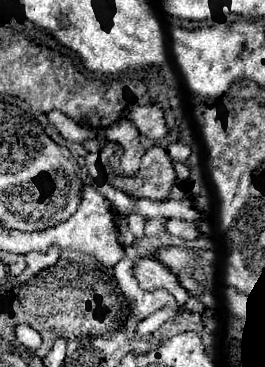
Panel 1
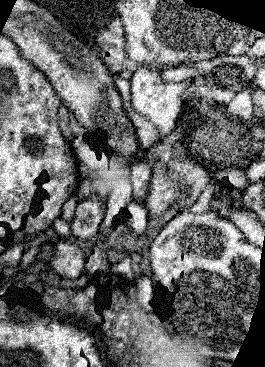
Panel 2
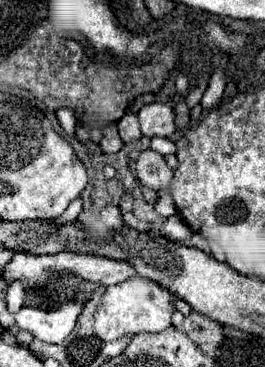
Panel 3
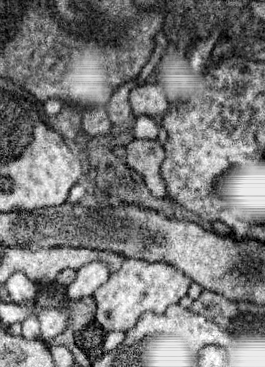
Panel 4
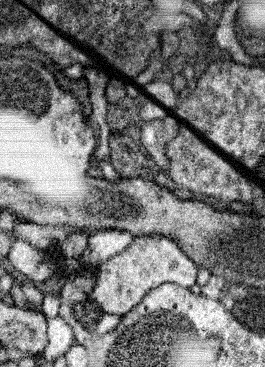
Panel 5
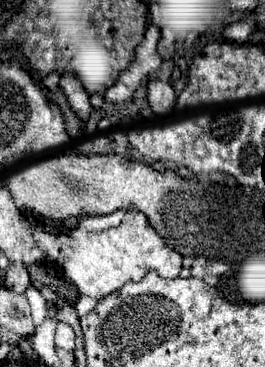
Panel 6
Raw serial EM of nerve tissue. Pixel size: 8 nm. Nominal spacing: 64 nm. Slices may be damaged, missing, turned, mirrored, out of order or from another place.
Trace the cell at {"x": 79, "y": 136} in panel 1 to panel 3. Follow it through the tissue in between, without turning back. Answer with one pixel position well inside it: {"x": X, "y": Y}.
{"x": 68, "y": 120}

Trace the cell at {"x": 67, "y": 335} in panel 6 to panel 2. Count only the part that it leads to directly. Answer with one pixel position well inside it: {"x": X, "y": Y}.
{"x": 261, "y": 47}

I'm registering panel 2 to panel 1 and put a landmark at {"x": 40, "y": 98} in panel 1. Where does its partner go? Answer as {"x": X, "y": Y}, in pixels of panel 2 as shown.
{"x": 155, "y": 327}

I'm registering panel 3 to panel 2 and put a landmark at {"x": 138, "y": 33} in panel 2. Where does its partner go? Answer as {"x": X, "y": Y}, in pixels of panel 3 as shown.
{"x": 180, "y": 360}

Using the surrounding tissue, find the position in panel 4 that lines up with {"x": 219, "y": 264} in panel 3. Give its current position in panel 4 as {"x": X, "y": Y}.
{"x": 218, "y": 243}

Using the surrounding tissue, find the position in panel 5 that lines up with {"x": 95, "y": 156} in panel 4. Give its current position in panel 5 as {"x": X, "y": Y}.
{"x": 109, "y": 134}

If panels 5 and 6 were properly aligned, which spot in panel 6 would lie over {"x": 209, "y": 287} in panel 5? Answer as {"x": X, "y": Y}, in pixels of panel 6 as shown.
{"x": 190, "y": 270}

